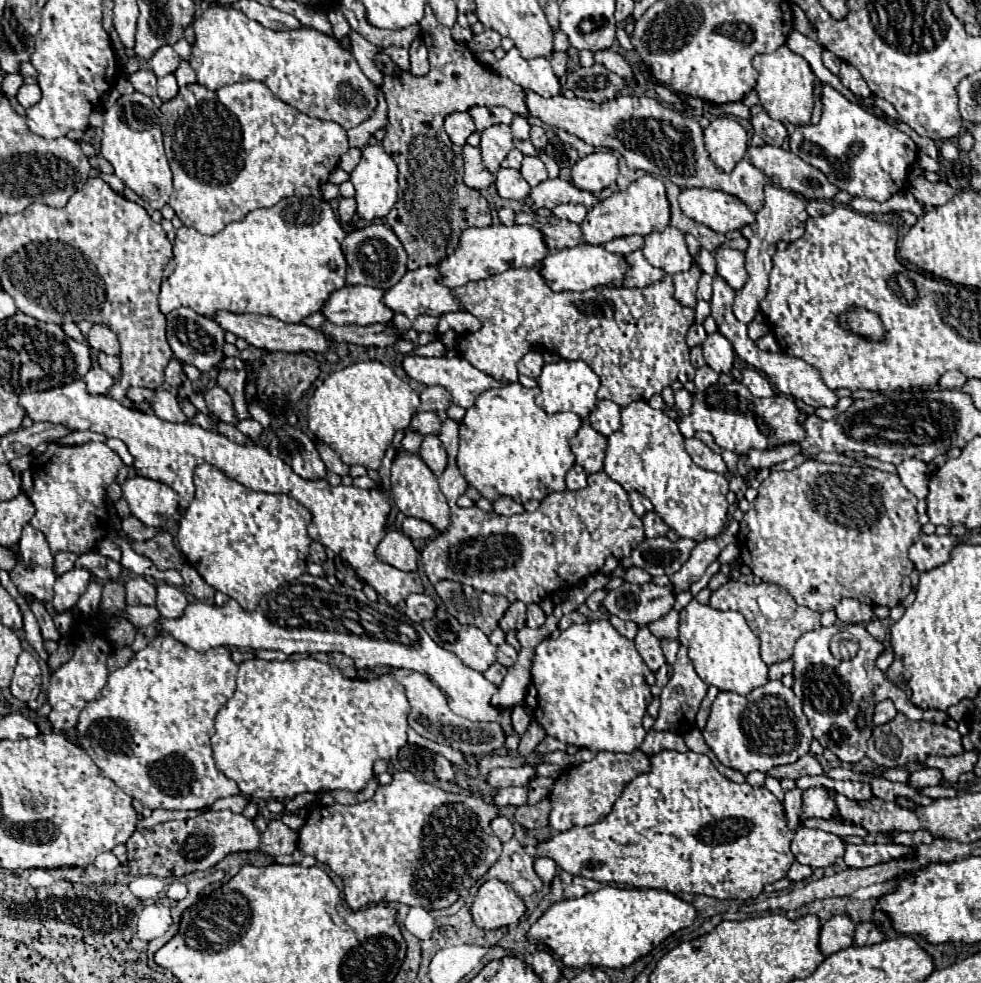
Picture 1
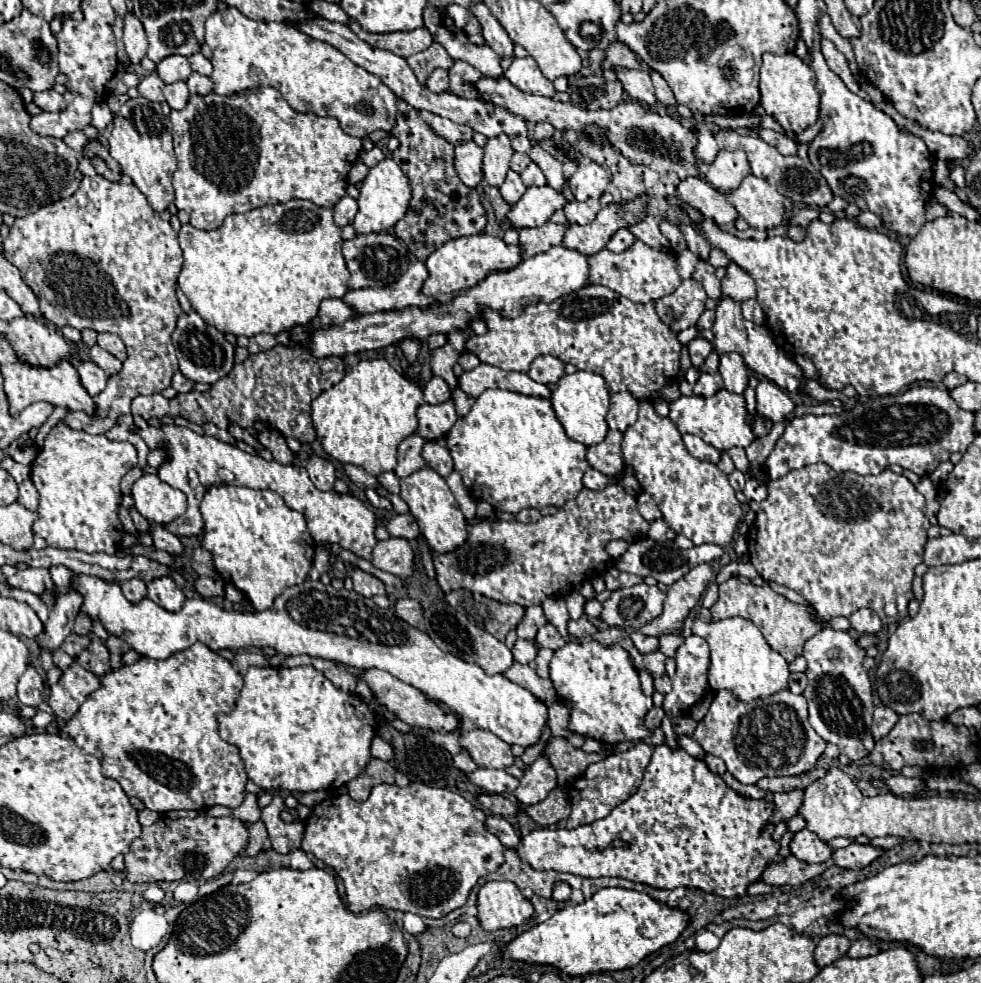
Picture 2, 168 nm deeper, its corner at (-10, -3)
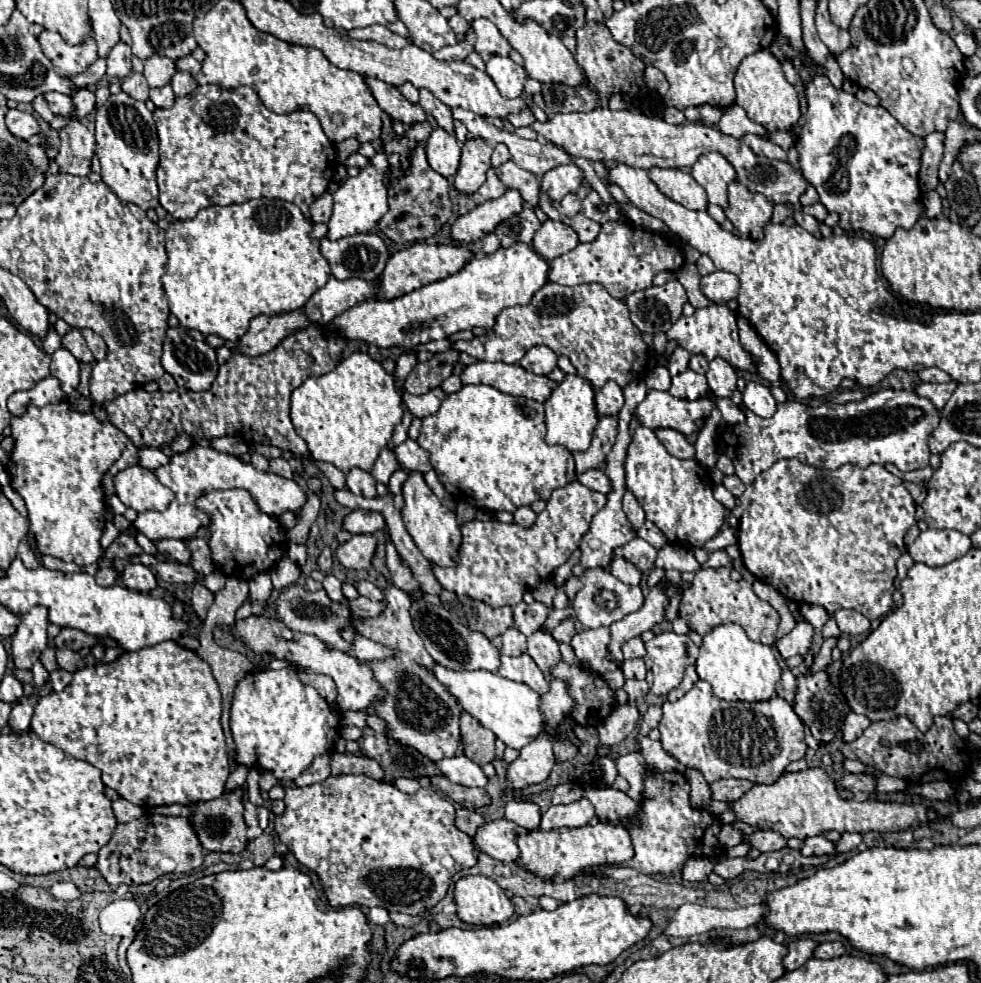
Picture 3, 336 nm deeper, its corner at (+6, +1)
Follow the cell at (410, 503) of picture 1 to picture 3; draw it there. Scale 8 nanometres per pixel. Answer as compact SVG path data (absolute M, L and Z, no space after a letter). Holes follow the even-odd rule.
M408 472L408 478L402 486L402 496L404 496L402 520L418 550L434 564L440 564L440 566L452 564L456 556L456 548L460 546L460 526L456 522L456 516L446 506L442 506L442 502L428 488L420 472Z

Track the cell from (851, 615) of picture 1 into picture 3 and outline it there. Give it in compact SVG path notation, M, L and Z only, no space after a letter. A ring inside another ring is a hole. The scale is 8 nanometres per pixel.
M840 610L834 612L834 618L838 622L838 628L842 634L862 634L870 628L870 620L864 618L856 610Z

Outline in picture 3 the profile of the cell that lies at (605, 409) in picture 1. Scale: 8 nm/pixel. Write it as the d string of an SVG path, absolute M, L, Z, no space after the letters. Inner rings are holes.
M606 382L596 392L596 410L600 416L618 416L622 406L624 406L624 396L622 396L622 388L618 384Z

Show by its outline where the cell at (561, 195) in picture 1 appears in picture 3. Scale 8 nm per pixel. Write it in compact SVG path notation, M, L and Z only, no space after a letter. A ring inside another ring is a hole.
M506 190L504 196L496 200L486 200L472 212L460 216L452 226L452 238L458 242L474 242L494 232L496 226L524 208L524 198L518 190Z

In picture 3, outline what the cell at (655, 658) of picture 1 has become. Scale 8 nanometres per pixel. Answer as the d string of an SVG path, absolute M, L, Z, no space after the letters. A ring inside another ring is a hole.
M642 658L624 660L622 672L624 672L624 678L638 678L638 680L644 680L644 678L646 678L646 664L644 664Z

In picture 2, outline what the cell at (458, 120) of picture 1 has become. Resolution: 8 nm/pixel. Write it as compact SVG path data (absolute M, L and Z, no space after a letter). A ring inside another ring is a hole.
M418 110L420 112L420 118L438 134L442 136L444 140L448 140L450 144L456 144L460 140L472 140L474 132L472 128L464 126L464 124L456 124L444 116L436 116L432 112L424 112L424 110Z

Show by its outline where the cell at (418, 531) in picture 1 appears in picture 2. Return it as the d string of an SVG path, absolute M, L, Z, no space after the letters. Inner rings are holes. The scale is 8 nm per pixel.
M400 514L394 516L386 522L386 530L390 536L394 538L406 538L406 540L414 540L420 532L418 532L418 524L414 520L412 514Z

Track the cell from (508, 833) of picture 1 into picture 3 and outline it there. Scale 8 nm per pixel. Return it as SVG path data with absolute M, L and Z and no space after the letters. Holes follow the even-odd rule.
M456 806L456 826L462 832L466 832L468 836L476 836L476 830L482 828L484 824L486 824L486 820L478 812L462 808L462 806Z

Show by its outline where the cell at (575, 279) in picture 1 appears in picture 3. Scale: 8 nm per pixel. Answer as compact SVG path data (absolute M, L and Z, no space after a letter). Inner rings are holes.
M520 242L512 248L500 248L494 254L472 258L454 276L422 286L400 298L364 300L322 328L326 334L338 334L346 340L364 340L380 348L400 346L404 350L426 344L428 340L442 340L458 330L488 330L504 308L528 304L532 296L548 284L548 268L548 260L544 260L530 244Z

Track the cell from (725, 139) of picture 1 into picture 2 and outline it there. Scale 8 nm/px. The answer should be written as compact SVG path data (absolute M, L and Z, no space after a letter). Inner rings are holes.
M724 150L708 166L706 180L720 192L734 192L748 174L750 174L750 164L746 160L746 152Z

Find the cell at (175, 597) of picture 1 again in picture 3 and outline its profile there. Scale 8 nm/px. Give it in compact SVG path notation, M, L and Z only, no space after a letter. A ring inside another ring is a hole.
M126 564L124 572L122 572L122 584L130 590L152 592L156 588L156 576L144 564Z

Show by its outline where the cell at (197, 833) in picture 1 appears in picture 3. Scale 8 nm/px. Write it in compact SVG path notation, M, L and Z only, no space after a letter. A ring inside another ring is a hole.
M150 814L140 816L138 820L118 824L116 836L100 848L96 868L106 878L108 884L146 884L156 878L160 878L164 872L176 872L176 874L188 874L192 870L198 870L204 862L206 850L202 842L198 840L194 826L188 818L182 816L162 816L162 814ZM166 860L172 860L172 866L166 870Z

